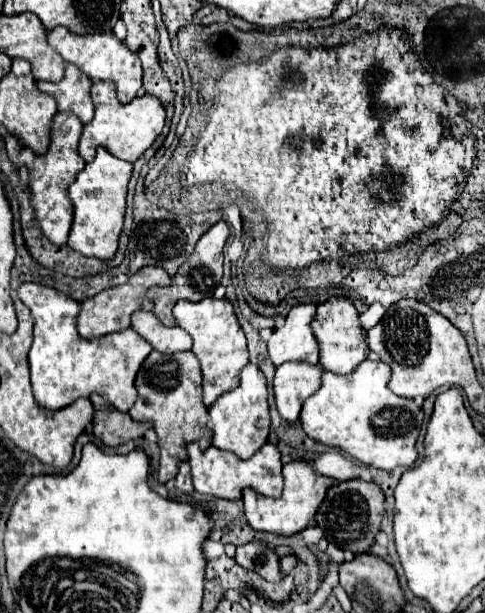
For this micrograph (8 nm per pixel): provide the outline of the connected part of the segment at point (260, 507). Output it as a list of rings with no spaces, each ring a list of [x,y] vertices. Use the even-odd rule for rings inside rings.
[[[307,461],[287,463],[283,467],[283,479],[285,479],[285,487],[283,487],[281,497],[277,497],[277,499],[253,493],[251,489],[243,489],[245,517],[255,531],[289,537],[289,535],[301,533],[307,527],[315,527],[315,513],[317,513],[321,501],[325,499],[327,489],[333,485],[333,479],[317,475]]]

